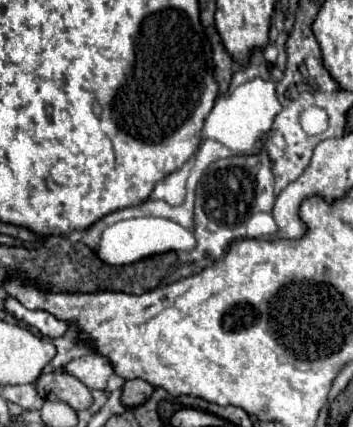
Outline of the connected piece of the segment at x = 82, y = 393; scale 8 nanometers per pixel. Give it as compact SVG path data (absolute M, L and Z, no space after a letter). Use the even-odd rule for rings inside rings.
M53 371L41 375L37 379L37 393L39 397L49 401L65 401L77 411L83 411L93 403L91 389L65 371Z

